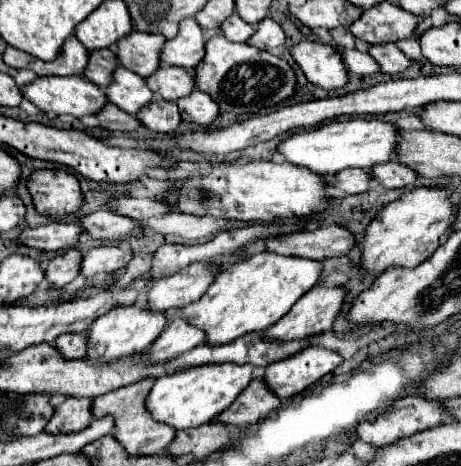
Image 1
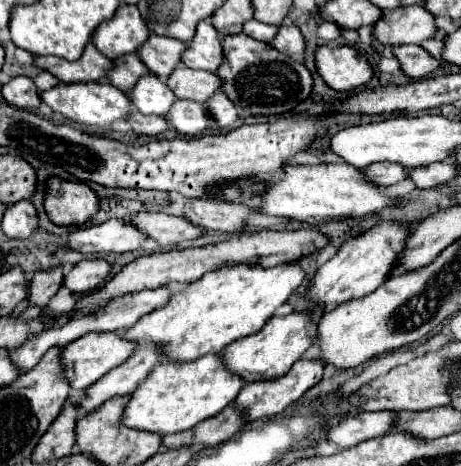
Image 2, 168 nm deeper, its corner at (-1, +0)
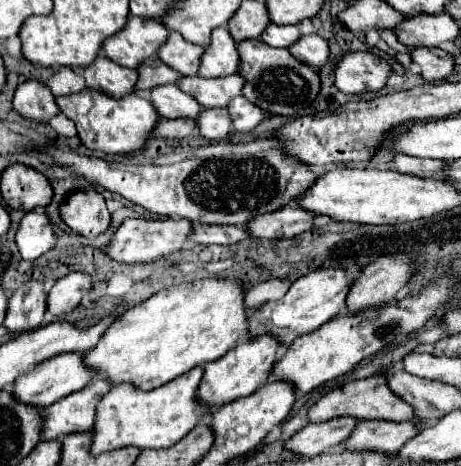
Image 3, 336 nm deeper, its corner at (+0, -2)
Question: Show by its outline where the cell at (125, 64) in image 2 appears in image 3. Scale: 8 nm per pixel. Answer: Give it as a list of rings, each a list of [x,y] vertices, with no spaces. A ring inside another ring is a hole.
[[[152,56],[150,60],[144,60],[138,68],[138,82],[136,82],[136,92],[140,90],[152,90],[160,84],[170,84],[170,82],[176,82],[178,78],[182,78],[182,74],[174,72],[172,68],[164,66],[156,56]]]

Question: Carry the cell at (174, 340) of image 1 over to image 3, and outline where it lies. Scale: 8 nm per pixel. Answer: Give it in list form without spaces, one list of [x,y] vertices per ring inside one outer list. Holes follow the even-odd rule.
[[[96,378],[86,388],[54,402],[44,410],[44,430],[42,440],[62,438],[72,432],[86,432],[94,424],[96,406],[102,396],[112,390],[112,384],[104,378]]]

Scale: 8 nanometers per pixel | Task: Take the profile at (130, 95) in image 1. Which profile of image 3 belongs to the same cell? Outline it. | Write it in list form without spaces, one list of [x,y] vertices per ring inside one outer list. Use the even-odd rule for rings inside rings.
[[[164,84],[152,88],[150,102],[162,118],[192,118],[202,108],[188,94],[178,90],[176,84]]]

